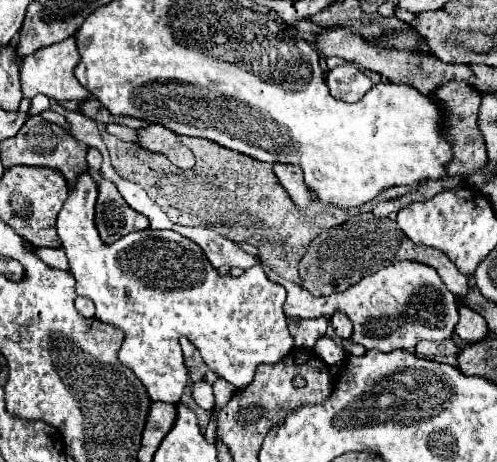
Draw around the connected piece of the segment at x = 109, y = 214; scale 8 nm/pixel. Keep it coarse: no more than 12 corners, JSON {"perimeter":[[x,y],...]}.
{"perimeter":[[111,181],[97,185],[95,223],[103,243],[149,227]]}

